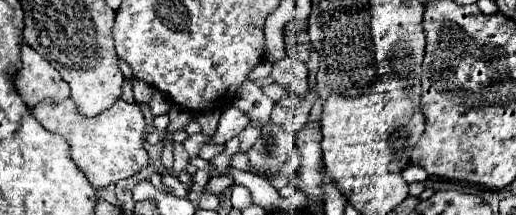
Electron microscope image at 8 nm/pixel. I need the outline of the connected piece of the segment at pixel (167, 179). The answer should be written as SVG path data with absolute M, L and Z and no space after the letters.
M163 175L163 179L161 179L161 183L163 183L163 187L165 189L169 189L173 195L177 195L177 197L187 197L187 189L183 187L183 183L177 179L177 177L173 177L173 175Z

